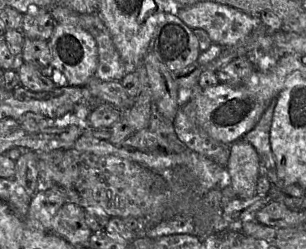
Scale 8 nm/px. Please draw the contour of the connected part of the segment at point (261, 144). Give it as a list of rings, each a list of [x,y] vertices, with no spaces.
[[[274,98],[254,128],[241,138],[255,148],[263,171],[272,171],[275,168],[275,160],[270,145],[270,130],[276,103],[277,100]]]

